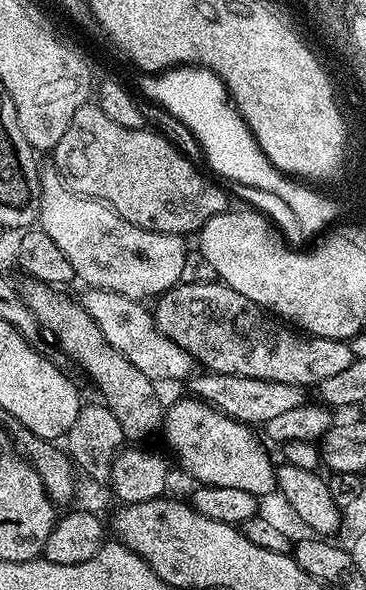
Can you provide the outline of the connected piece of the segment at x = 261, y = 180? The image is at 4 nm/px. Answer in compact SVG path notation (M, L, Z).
M177 65L160 73L145 75L142 90L182 122L198 140L209 166L225 181L271 192L288 203L286 196L302 196L305 183L280 173L266 158L252 132L229 98L227 88L216 74L199 65Z

